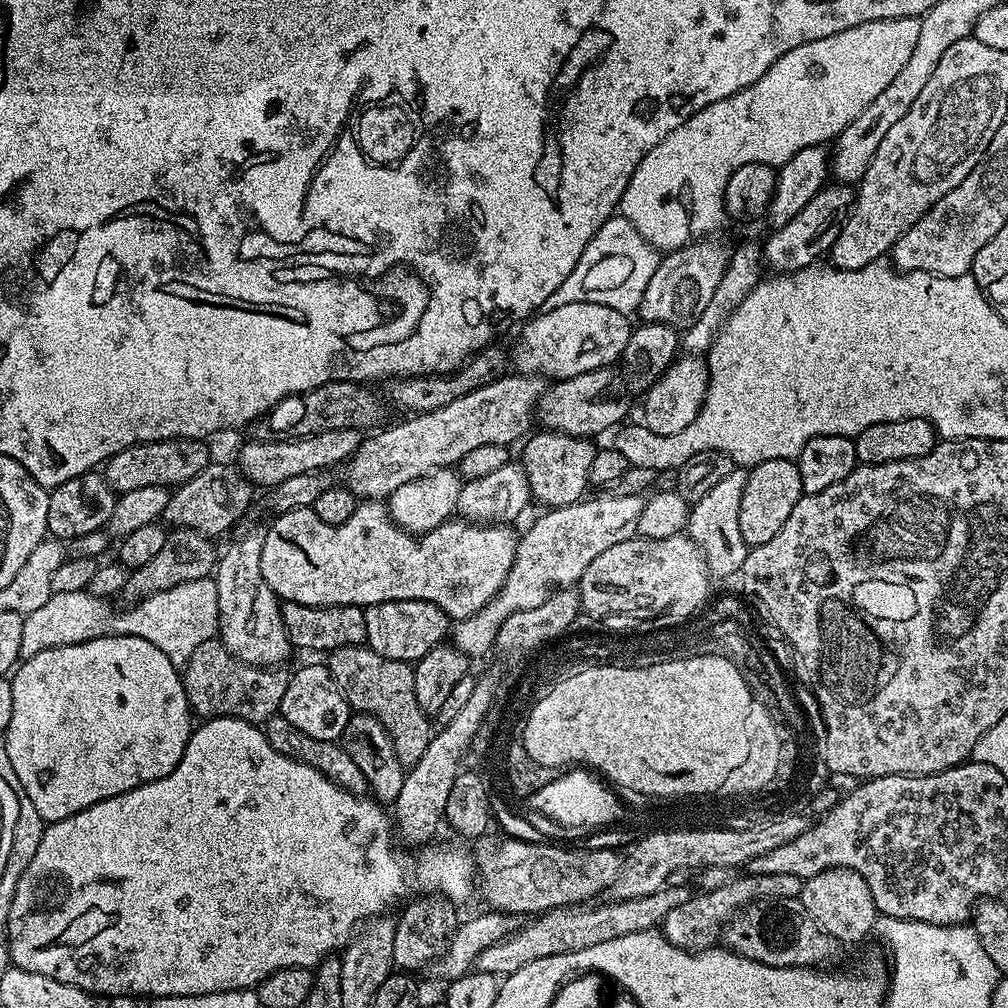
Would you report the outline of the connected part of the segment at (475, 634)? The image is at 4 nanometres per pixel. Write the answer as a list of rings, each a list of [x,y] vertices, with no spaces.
[[[607,495],[600,496],[597,500],[585,498],[576,504],[562,506],[561,508],[548,508],[545,511],[545,516],[538,517],[525,530],[524,536],[522,532],[522,535],[516,541],[514,566],[510,566],[510,574],[498,590],[498,594],[493,600],[486,602],[486,606],[482,610],[478,610],[478,614],[459,621],[451,629],[451,643],[459,652],[464,652],[469,658],[476,658],[476,656],[486,655],[490,650],[493,651],[498,630],[502,626],[502,622],[506,622],[506,618],[510,618],[512,612],[534,610],[534,606],[542,606],[542,602],[546,602],[546,598],[553,591],[554,586],[556,588],[566,588],[579,585],[586,566],[590,566],[590,562],[594,562],[594,558],[598,558],[598,554],[603,554],[605,550],[610,550],[610,546],[614,546],[623,540],[631,540],[637,535],[638,517],[642,515],[645,497],[643,495]]]

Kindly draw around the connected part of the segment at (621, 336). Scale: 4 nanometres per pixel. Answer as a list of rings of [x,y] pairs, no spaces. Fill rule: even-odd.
[[[570,302],[533,315],[523,325],[516,345],[510,348],[510,364],[519,375],[538,376],[549,381],[574,378],[590,370],[606,368],[623,357],[634,327],[625,313],[594,302]]]

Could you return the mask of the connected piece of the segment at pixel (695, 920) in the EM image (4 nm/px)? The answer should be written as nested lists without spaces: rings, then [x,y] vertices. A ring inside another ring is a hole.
[[[741,874],[737,880],[728,880],[709,892],[700,892],[681,904],[673,903],[669,907],[662,925],[664,937],[674,946],[689,950],[703,950],[713,947],[721,939],[722,929],[730,917],[736,915],[741,908],[752,904],[755,900],[781,900],[782,898],[799,897],[803,880],[794,874],[762,874],[750,876]]]

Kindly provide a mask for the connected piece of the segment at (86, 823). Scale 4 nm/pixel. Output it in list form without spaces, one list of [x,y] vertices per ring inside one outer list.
[[[213,716],[205,719],[193,727],[192,736],[188,740],[188,745],[178,762],[178,766],[174,766],[174,770],[170,774],[166,774],[166,778],[158,778],[154,782],[146,782],[134,790],[126,790],[126,794],[118,794],[114,798],[106,798],[86,810],[78,810],[78,814],[70,814],[70,818],[51,821],[45,827],[42,834],[42,842],[38,842],[38,850],[34,854],[34,858],[30,858],[30,862],[23,865],[22,871],[24,873],[21,874],[17,882],[15,880],[14,887],[10,892],[8,911],[6,913],[9,961],[15,967],[26,970],[30,974],[42,974],[46,978],[54,978],[58,982],[66,982],[70,986],[81,988],[84,992],[91,992],[94,996],[201,996],[202,994],[218,994],[226,990],[256,988],[266,978],[270,978],[270,974],[274,974],[278,970],[298,967],[315,969],[316,965],[321,964],[327,956],[339,953],[347,945],[348,941],[352,939],[354,933],[361,925],[381,915],[382,910],[392,910],[388,908],[394,907],[396,903],[399,905],[401,902],[407,901],[413,894],[439,894],[445,900],[451,900],[457,906],[463,905],[463,900],[470,899],[472,892],[474,896],[474,860],[470,855],[469,849],[467,852],[466,849],[459,848],[456,844],[436,844],[437,842],[432,842],[419,849],[420,861],[415,864],[410,857],[396,852],[395,846],[392,845],[392,836],[394,840],[394,824],[390,819],[389,813],[387,816],[383,811],[387,812],[375,799],[356,796],[352,792],[340,788],[334,782],[330,782],[330,778],[323,776],[318,770],[314,770],[286,754],[278,754],[278,750],[274,750],[274,746],[270,746],[270,742],[264,736],[263,727],[251,724],[245,720],[239,720],[236,716]]]

